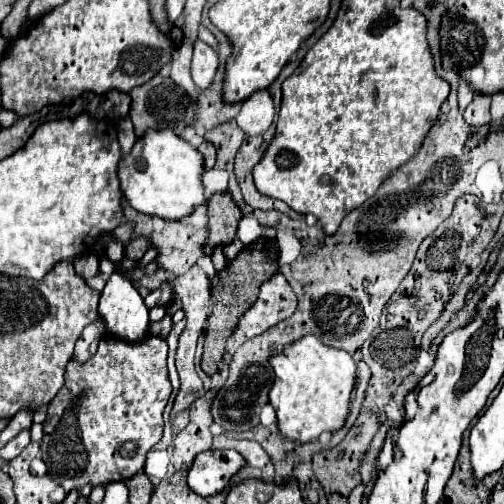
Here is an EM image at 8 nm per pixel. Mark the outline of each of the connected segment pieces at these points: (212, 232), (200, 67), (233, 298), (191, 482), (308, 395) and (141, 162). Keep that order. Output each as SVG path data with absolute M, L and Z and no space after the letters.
M228 191L214 193L206 205L208 205L208 239L204 243L204 253L208 255L208 249L212 253L212 247L234 241L242 213L234 205Z
M204 41L194 43L194 55L190 63L190 75L198 89L210 87L210 81L214 79L214 73L218 69L218 55L216 51L206 45Z
M262 235L252 245L246 245L236 255L236 259L230 261L230 265L226 269L222 269L222 271L218 271L214 275L214 279L212 279L212 303L214 303L214 309L212 309L212 315L208 317L208 323L206 323L206 329L204 329L206 343L204 343L202 363L200 363L204 373L208 373L208 375L216 373L218 361L222 359L224 349L226 349L226 339L234 331L234 325L240 321L242 313L250 305L254 305L260 285L266 279L270 279L276 271L278 271L278 245L276 245L276 239Z
M202 451L192 463L186 483L194 493L210 497L222 491L240 467L244 467L244 461L238 451Z
M304 335L284 347L282 353L272 355L270 365L276 377L268 397L278 415L278 427L284 437L308 443L318 439L320 433L334 433L344 425L356 379L356 363L346 351L328 347L314 335Z
M148 129L118 163L118 179L126 201L136 211L162 219L182 219L206 203L202 173L202 155L170 129Z

